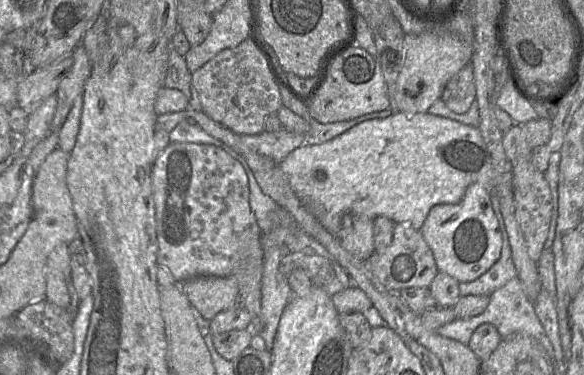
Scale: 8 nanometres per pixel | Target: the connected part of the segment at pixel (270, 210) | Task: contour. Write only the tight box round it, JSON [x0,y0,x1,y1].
[169,120,357,352]

